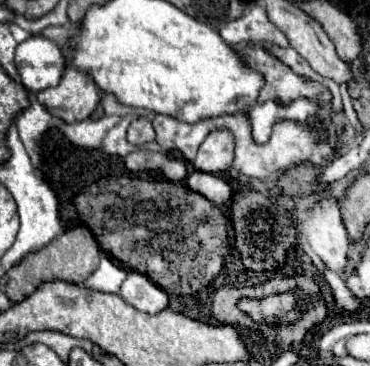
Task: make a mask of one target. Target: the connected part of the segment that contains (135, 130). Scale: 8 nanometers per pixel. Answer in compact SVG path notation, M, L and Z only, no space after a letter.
M140 117L140 119L134 119L130 123L130 129L128 129L128 141L134 143L134 145L142 145L146 141L154 141L156 135L154 135L154 129L150 125L148 119Z

